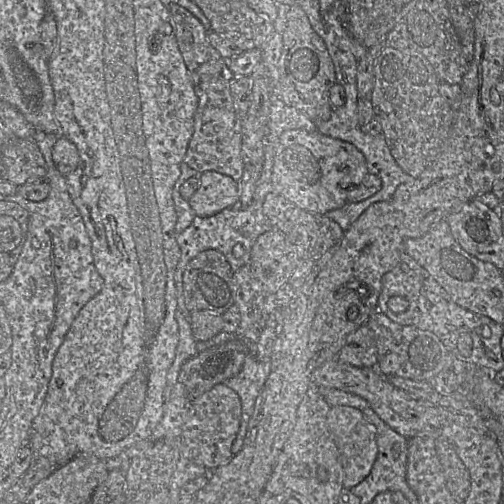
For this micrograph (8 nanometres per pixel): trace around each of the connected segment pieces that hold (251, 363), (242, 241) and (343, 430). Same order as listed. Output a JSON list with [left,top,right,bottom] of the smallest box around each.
[[225,357,267,453],[176,144,276,316],[329,406,377,487]]

